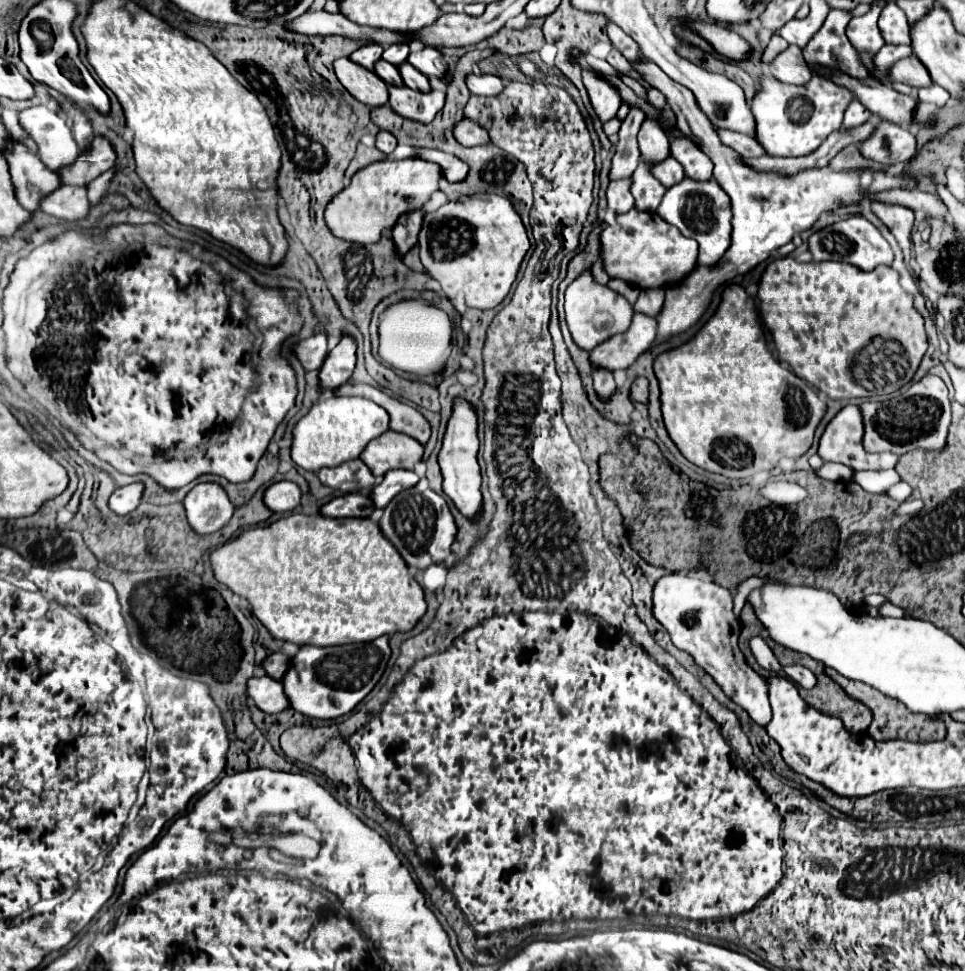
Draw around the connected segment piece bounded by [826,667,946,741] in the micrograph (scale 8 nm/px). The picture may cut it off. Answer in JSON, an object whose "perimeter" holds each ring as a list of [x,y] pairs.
{"perimeter":[[[826,667],[826,675],[830,679],[834,679],[852,699],[864,703],[872,711],[874,719],[872,719],[872,725],[868,729],[868,735],[872,739],[876,739],[876,741],[890,741],[890,739],[904,739],[904,741],[942,741],[946,737],[946,725],[942,723],[942,719],[928,717],[928,715],[916,715],[916,713],[908,711],[908,707],[904,707],[904,703],[900,703],[896,699],[888,699],[884,693],[876,691],[874,687],[868,687],[866,683],[844,679],[844,677],[840,677],[836,671],[832,671],[828,667]]]}

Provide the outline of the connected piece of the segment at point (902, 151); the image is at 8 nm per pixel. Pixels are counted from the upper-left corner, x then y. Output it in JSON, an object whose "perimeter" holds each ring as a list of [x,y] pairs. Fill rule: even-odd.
{"perimeter":[[[884,121],[878,125],[874,135],[860,145],[860,151],[866,159],[880,165],[904,163],[916,153],[916,137],[908,129]]]}

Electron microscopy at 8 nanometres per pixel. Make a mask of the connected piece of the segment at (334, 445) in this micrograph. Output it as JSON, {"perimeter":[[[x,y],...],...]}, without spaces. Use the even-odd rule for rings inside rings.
{"perimeter":[[[324,395],[292,429],[292,461],[306,471],[338,467],[356,459],[368,441],[388,431],[388,421],[388,413],[368,399]]]}

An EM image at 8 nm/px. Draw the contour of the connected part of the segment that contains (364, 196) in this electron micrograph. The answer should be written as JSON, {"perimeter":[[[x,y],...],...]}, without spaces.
{"perimeter":[[[404,159],[404,161],[376,161],[360,169],[348,187],[338,191],[326,207],[326,223],[338,239],[370,245],[372,239],[382,237],[382,231],[392,229],[396,219],[414,209],[422,209],[440,183],[440,167],[422,159]]]}

